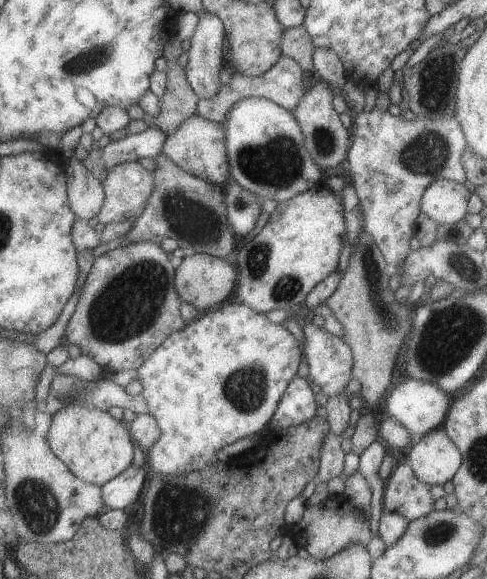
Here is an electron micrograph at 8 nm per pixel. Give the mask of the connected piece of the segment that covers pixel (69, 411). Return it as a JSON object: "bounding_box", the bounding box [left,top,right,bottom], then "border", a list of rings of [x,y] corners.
{"bounding_box":[47,405,135,487],"border":[[[66,405],[54,413],[47,441],[52,453],[76,478],[100,487],[133,464],[135,442],[127,424],[90,405]]]}

